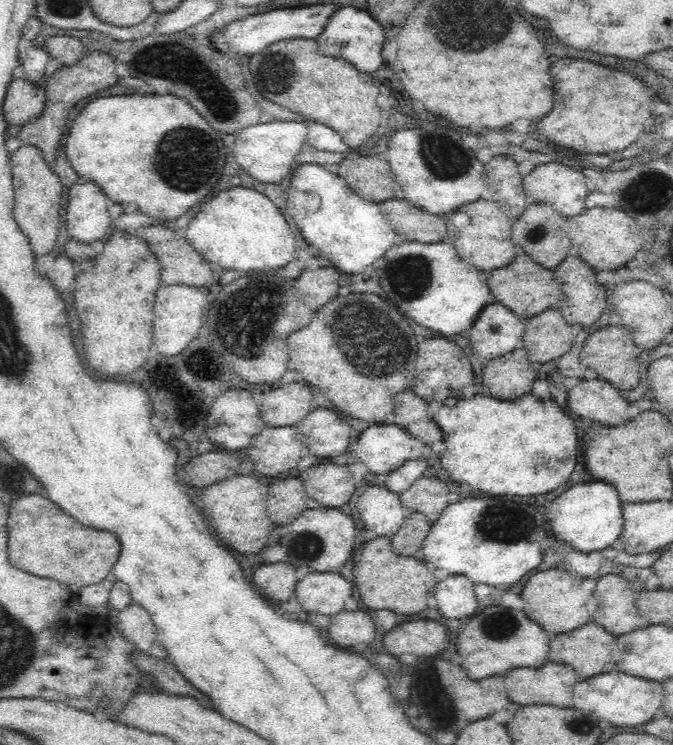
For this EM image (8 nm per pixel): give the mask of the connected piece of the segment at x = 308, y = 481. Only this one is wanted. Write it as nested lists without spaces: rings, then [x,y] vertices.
[[[334,462],[312,465],[297,477],[312,498],[312,504],[318,502],[330,508],[340,508],[346,504],[356,490],[357,483],[350,468]]]

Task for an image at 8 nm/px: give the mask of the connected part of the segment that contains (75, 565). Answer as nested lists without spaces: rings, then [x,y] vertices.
[[[45,493],[26,494],[14,498],[8,505],[7,524],[7,548],[10,564],[24,572],[34,574],[34,576],[54,578],[61,584],[70,585],[74,589],[102,582],[110,574],[110,570],[113,569],[120,554],[120,541],[113,532],[92,530],[92,528],[76,522],[64,510],[60,510],[60,507],[56,506]]]

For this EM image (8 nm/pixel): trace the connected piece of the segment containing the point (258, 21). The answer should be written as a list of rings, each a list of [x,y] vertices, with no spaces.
[[[310,4],[298,8],[278,8],[272,12],[256,14],[256,16],[246,17],[236,20],[225,26],[221,33],[214,33],[211,36],[213,46],[224,54],[237,54],[240,56],[252,56],[264,51],[270,44],[280,40],[290,39],[315,39],[324,30],[330,15],[338,11],[338,6],[334,4]]]

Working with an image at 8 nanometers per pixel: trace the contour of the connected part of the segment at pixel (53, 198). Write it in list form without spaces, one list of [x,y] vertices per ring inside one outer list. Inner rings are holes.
[[[20,145],[10,155],[9,163],[12,169],[14,189],[14,220],[29,240],[32,252],[36,257],[50,255],[58,240],[58,228],[63,224],[60,220],[60,194],[62,194],[60,179],[46,164],[39,148],[34,145]]]

